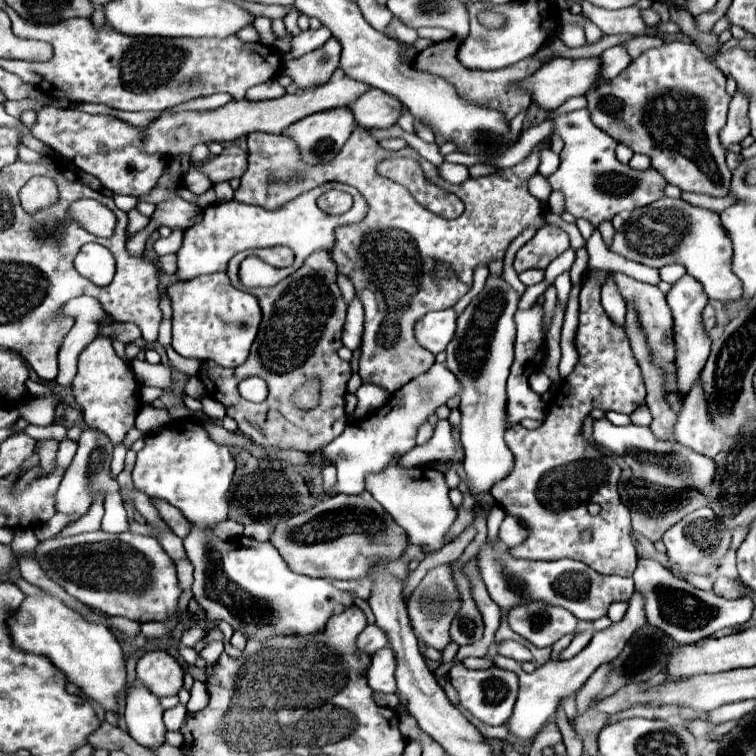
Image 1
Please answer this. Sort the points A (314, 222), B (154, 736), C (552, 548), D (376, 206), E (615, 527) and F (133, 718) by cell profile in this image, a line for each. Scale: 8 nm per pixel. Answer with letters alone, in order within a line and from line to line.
A
B F
C E
D

